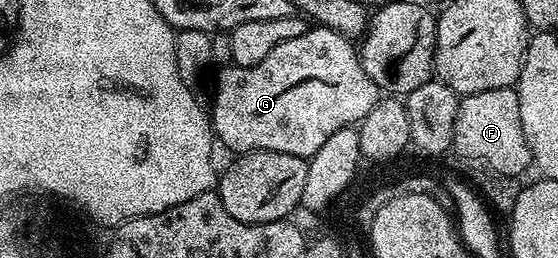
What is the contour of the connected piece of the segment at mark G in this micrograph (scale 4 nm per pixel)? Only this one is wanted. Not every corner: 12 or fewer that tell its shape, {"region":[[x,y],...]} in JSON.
{"region":[[318,24],[227,64],[209,106],[234,152],[309,160],[381,97]]}

